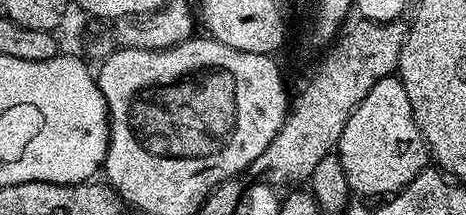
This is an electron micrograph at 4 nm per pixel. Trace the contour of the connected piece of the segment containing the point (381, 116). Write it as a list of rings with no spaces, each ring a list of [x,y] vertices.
[[[393,75],[374,83],[362,99],[362,103],[350,115],[346,123],[346,131],[342,131],[342,139],[338,146],[338,156],[342,163],[342,171],[346,171],[349,190],[353,194],[361,193],[364,197],[387,198],[395,195],[423,173],[430,161],[428,146],[420,134],[418,123],[414,119],[414,111],[410,111],[410,98],[406,95],[406,87],[402,87],[399,76]]]

